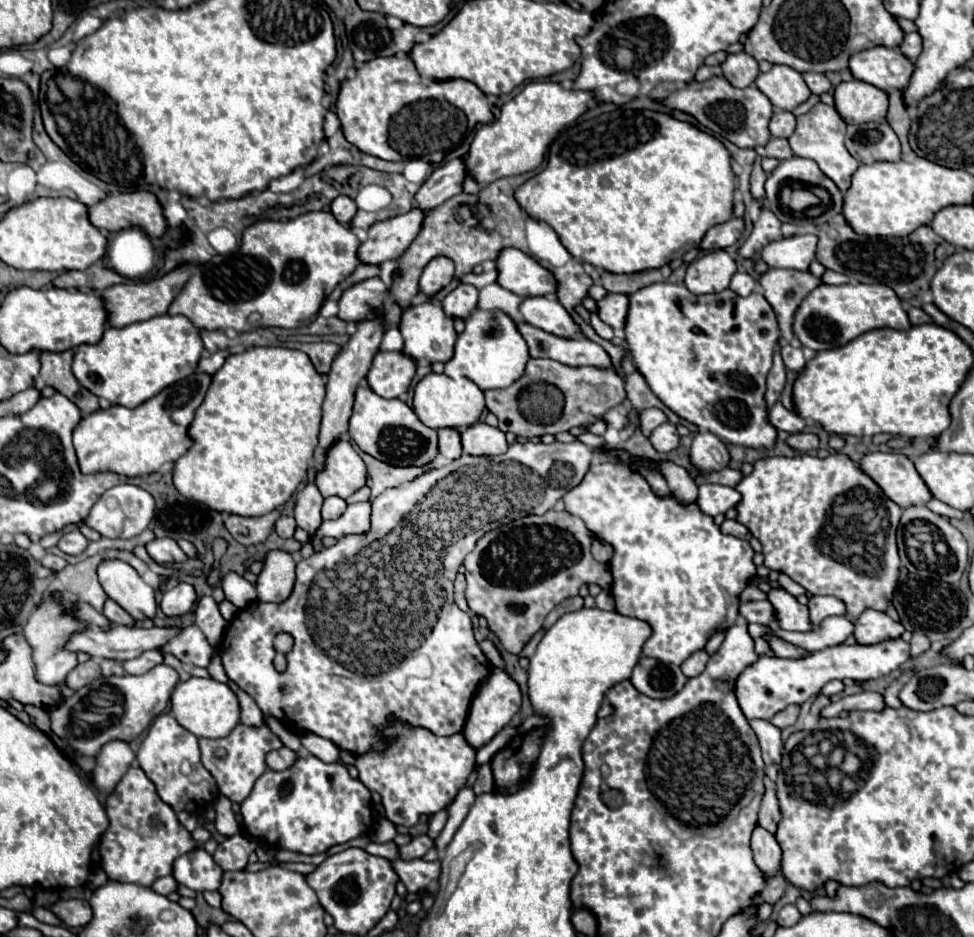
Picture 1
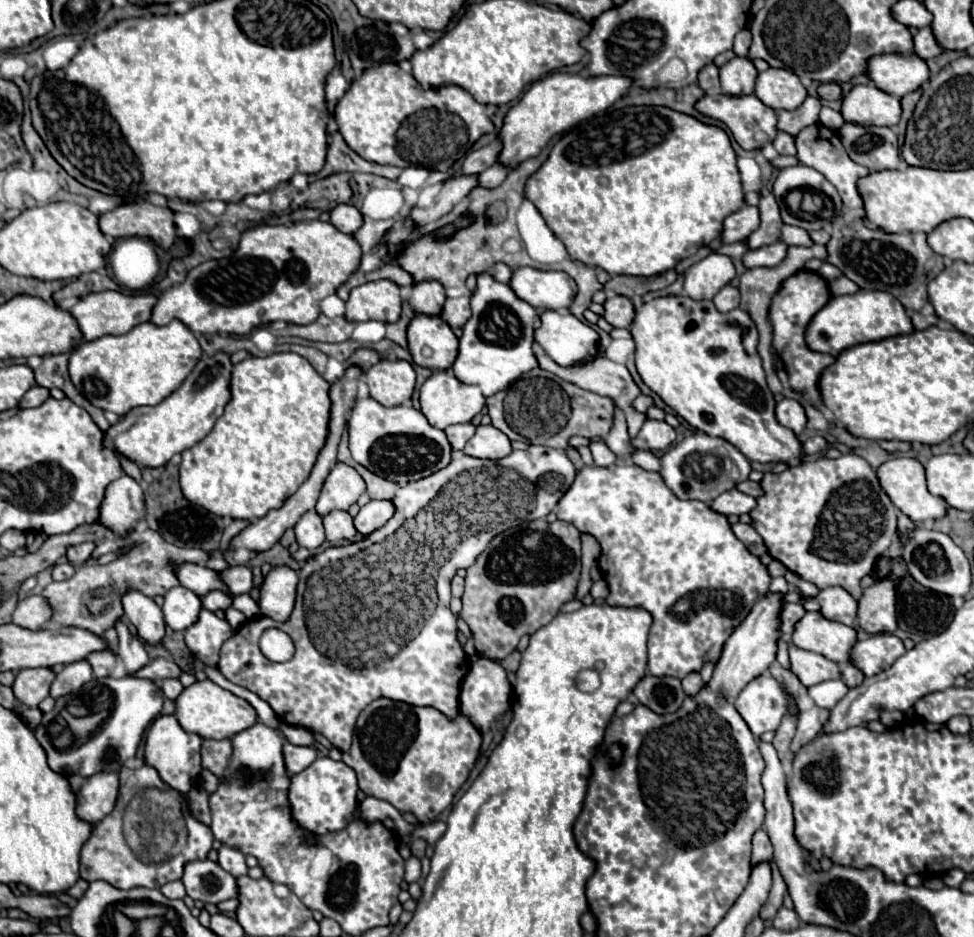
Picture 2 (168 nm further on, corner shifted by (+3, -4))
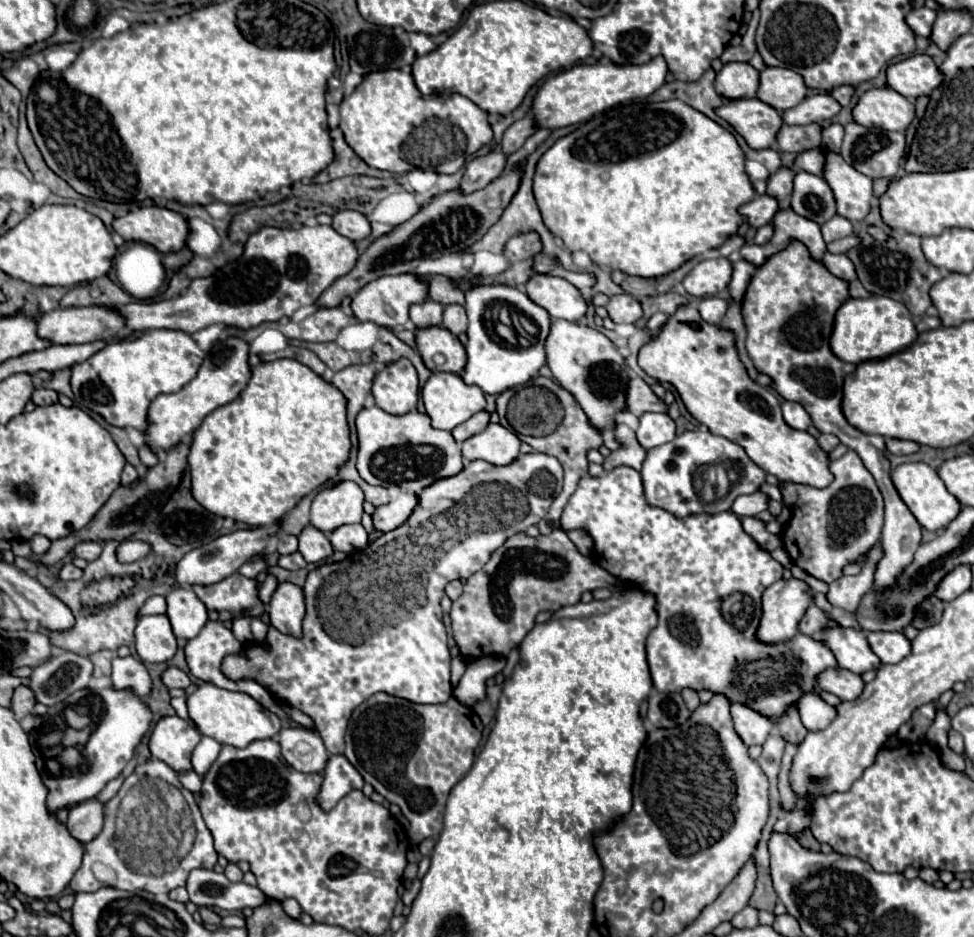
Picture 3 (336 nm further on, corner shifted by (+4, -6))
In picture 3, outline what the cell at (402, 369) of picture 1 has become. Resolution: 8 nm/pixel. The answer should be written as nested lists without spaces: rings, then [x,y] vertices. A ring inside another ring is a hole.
[[[399,359],[375,373],[371,393],[375,403],[391,415],[403,415],[415,409],[419,399],[419,381],[411,361]]]

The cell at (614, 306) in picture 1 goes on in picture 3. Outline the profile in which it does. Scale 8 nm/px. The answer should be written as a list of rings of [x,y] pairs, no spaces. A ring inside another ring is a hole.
[[[613,295],[605,305],[613,323],[637,323],[643,315],[641,305],[631,295]]]

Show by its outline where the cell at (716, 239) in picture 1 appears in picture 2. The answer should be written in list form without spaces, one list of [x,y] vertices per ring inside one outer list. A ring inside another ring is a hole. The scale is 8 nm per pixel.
[[[746,205],[740,211],[734,211],[732,215],[726,217],[722,239],[724,239],[724,243],[738,243],[738,241],[746,239],[758,225],[760,225],[758,207]]]

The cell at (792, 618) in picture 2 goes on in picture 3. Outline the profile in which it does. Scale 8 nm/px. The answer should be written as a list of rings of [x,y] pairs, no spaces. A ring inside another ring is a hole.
[[[811,605],[811,607],[805,611],[803,619],[799,621],[799,633],[817,639],[817,637],[821,637],[823,627],[827,627],[827,625],[835,625],[835,623],[833,623],[831,619],[827,619],[827,615],[825,615],[821,609],[817,609],[815,605]]]

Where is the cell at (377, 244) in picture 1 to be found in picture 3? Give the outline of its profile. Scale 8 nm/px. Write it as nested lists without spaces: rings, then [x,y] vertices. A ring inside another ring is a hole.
[[[495,149],[483,157],[477,157],[465,165],[465,179],[459,183],[459,191],[463,195],[469,195],[473,191],[479,191],[487,187],[493,179],[497,179],[505,169],[505,155]]]

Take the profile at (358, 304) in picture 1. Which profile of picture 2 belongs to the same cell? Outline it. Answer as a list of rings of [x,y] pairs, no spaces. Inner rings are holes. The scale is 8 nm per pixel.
[[[370,281],[350,291],[346,319],[350,321],[398,321],[402,311],[400,287],[394,281]]]

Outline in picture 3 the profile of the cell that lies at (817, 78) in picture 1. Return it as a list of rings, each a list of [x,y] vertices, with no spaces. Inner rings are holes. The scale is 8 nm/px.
[[[843,85],[843,87],[835,87],[833,91],[831,91],[831,97],[839,103],[839,105],[849,105],[849,101],[851,101],[851,95],[853,95],[853,87],[849,87],[849,85]]]

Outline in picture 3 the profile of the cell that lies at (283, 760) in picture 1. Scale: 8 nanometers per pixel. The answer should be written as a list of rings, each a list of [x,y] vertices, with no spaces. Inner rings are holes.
[[[285,727],[279,733],[279,743],[285,761],[301,773],[319,773],[329,759],[319,733],[309,729]]]

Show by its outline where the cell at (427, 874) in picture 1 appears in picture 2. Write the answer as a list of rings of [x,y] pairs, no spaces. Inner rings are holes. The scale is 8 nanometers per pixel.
[[[410,857],[406,861],[406,871],[404,871],[404,881],[406,883],[414,883],[420,879],[420,859],[418,857]]]

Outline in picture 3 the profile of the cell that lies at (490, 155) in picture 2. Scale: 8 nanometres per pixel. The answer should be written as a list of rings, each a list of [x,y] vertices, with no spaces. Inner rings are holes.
[[[523,117],[521,121],[515,121],[505,133],[503,133],[503,141],[501,141],[501,151],[505,155],[515,153],[529,135],[533,135],[537,129],[533,127],[533,119]]]

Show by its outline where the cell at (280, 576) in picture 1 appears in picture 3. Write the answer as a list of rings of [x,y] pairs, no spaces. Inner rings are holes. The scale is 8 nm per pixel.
[[[289,581],[279,583],[267,611],[269,611],[269,621],[275,629],[293,637],[301,635],[301,621],[305,615],[303,589]]]

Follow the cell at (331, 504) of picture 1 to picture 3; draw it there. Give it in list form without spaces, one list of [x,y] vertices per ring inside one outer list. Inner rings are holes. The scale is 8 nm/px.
[[[361,523],[355,525],[341,525],[329,533],[329,541],[335,549],[353,553],[357,549],[365,549],[369,545],[369,535]]]

